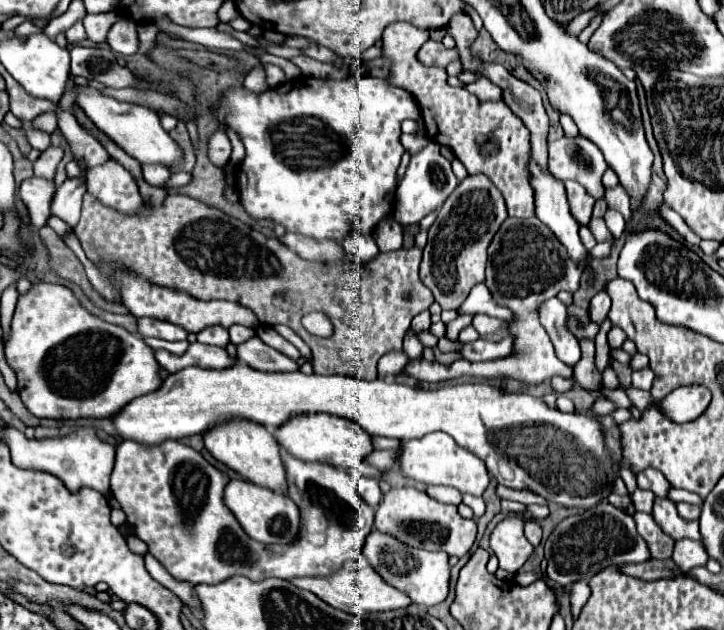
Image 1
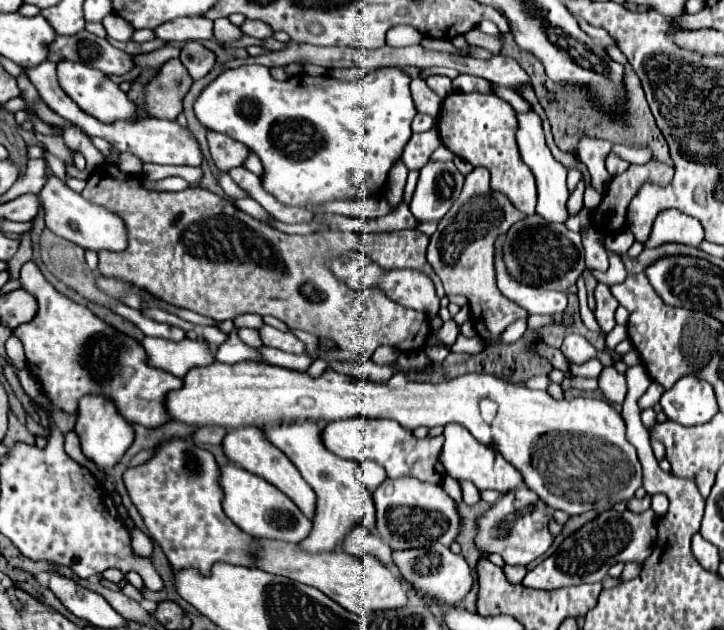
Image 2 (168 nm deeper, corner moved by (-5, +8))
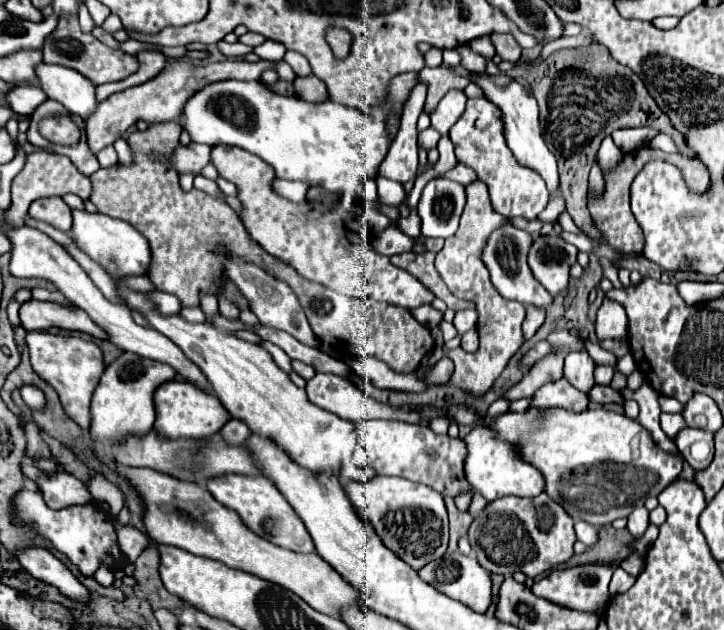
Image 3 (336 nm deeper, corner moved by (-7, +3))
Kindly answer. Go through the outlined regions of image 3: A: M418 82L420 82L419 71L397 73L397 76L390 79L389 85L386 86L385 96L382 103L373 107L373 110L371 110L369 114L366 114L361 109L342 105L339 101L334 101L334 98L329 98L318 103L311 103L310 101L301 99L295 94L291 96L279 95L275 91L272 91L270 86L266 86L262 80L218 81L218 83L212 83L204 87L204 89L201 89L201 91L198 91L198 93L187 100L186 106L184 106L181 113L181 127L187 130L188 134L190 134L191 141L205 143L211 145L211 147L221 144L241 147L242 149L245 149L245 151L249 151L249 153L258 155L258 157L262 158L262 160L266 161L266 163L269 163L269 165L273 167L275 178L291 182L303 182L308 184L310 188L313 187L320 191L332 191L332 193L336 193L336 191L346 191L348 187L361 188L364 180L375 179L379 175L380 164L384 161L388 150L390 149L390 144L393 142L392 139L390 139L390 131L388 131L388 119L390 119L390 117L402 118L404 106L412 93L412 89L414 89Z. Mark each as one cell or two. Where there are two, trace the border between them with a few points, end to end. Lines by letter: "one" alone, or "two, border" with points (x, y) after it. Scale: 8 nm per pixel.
A: one

